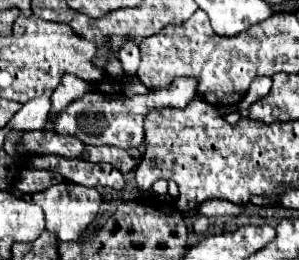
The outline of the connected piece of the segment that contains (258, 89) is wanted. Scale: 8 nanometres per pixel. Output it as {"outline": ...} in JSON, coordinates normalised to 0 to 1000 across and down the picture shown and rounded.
{"outline":[[[856,296],[856,312],[843,312],[816,381],[796,396],[796,419],[829,419],[829,404],[843,404],[843,388],[863,388],[870,373],[896,365],[903,335],[910,335],[910,296]]]}

